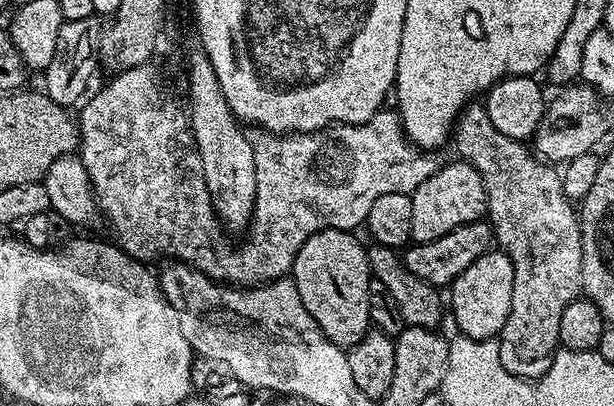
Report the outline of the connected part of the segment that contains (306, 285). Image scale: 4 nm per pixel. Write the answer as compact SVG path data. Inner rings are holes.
M326 228L313 234L297 250L297 258L293 262L289 273L290 279L295 281L297 294L301 294L301 302L305 302L305 310L313 314L313 322L321 326L325 338L344 350L352 348L363 335L372 327L369 318L369 282L373 279L371 267L367 261L366 247L350 231L342 228Z

